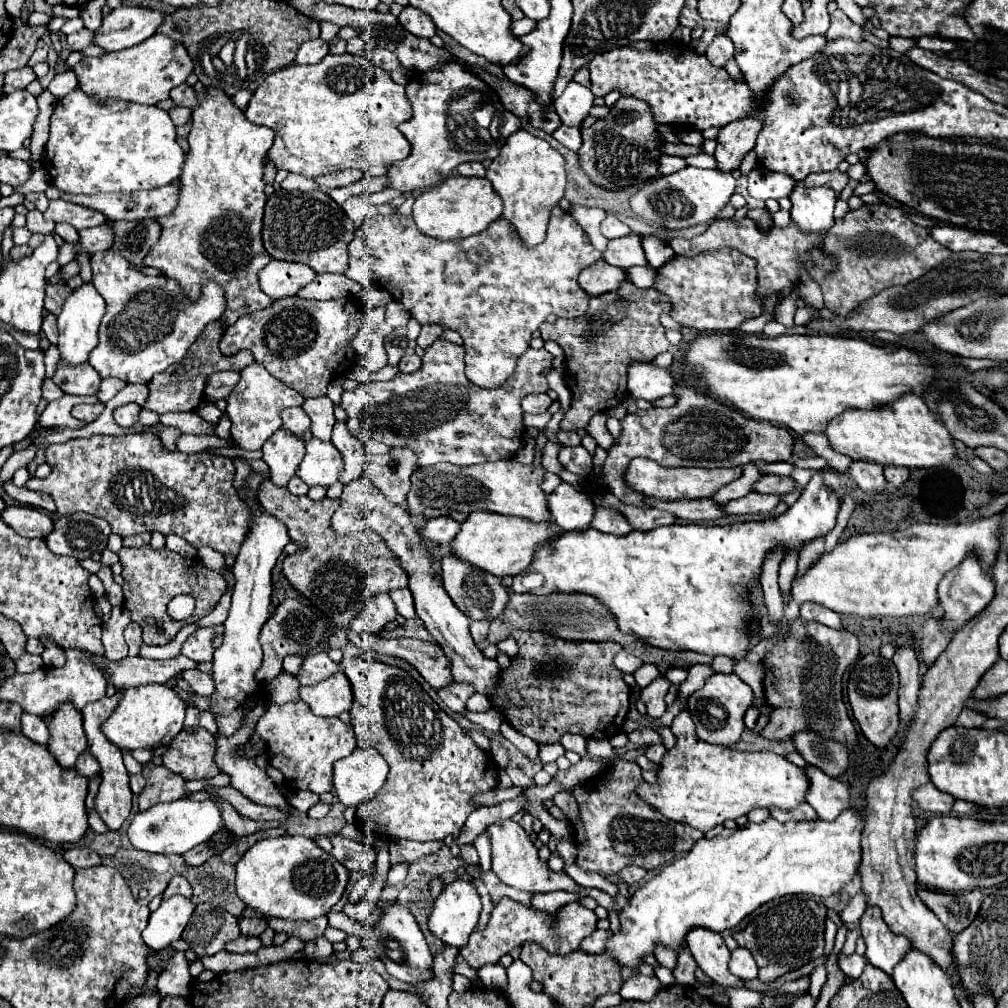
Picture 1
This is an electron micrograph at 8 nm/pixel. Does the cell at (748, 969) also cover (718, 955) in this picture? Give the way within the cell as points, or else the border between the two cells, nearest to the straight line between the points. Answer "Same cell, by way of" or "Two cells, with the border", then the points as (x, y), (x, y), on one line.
Two cells, with the border (731, 951), (731, 958), (729, 963), (730, 972), (732, 974), (735, 974), (736, 976), (739, 976), (742, 980), (745, 981)

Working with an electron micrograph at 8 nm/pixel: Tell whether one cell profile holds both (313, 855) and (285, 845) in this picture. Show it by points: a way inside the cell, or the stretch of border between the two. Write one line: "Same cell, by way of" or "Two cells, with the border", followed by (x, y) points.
Same cell, by way of (295, 846)

